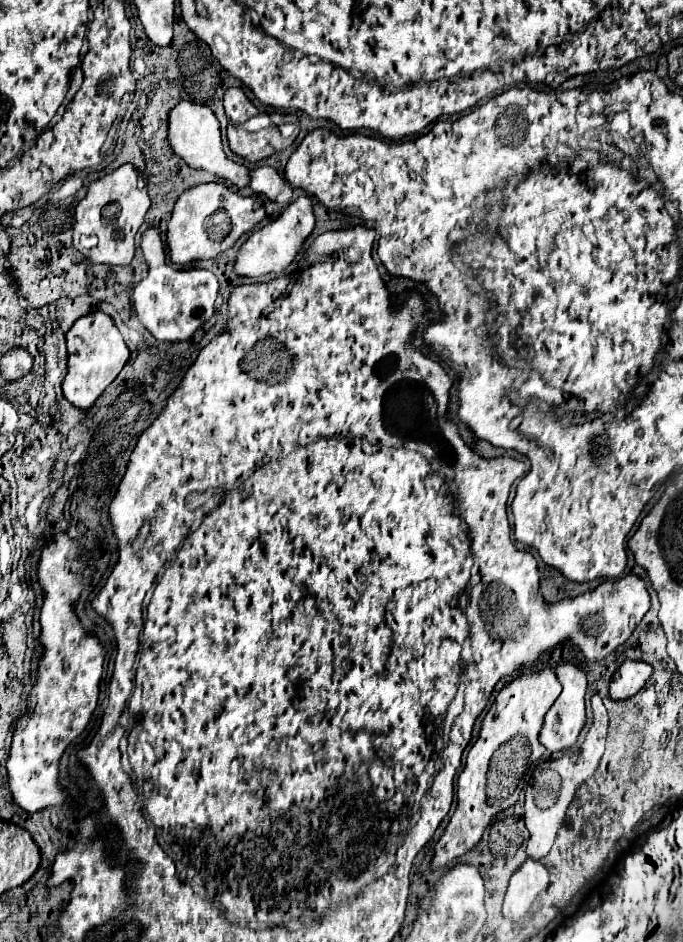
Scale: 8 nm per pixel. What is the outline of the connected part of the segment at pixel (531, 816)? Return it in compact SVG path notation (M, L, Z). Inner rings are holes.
M597 692L591 696L591 708L593 708L593 724L587 732L583 746L575 752L565 754L563 758L557 758L557 760L551 758L551 760L537 764L537 768L533 770L531 780L527 784L527 790L525 790L525 826L531 834L531 838L527 842L527 856L533 860L541 860L551 850L553 840L565 822L565 814L567 814L565 810L573 802L577 788L589 776L593 776L593 772L597 770L599 760L603 756L605 736L607 736L607 710L605 710L601 696Z

